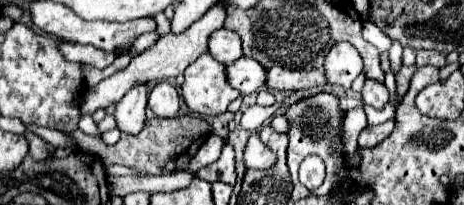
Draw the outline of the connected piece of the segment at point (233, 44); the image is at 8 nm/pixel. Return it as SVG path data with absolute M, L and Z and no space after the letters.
M217 29L209 37L209 55L221 63L237 61L241 53L241 37L229 29Z

